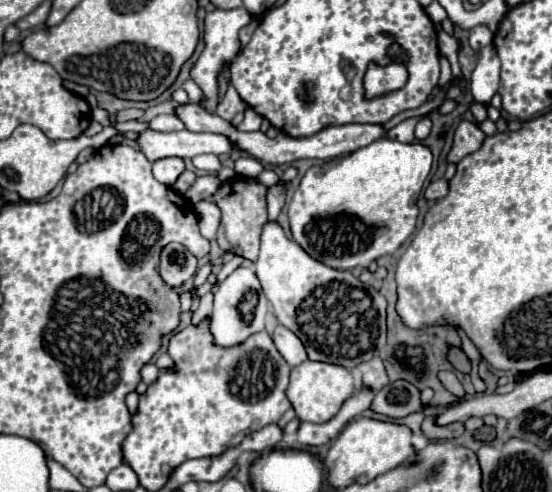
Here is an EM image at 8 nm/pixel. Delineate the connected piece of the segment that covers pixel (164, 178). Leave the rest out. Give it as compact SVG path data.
M167 157L165 161L153 163L155 179L161 181L163 185L167 185L167 187L171 187L183 171L185 171L185 163L179 157Z

